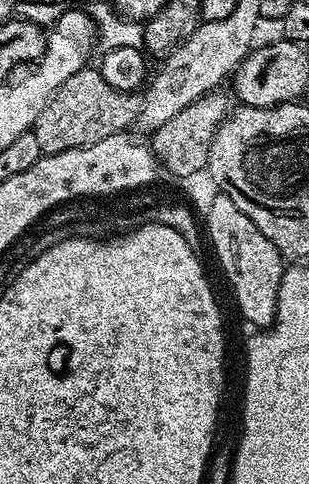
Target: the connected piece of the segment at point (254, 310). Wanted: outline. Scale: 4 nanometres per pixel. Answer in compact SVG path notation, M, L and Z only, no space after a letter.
M221 193L212 201L204 211L206 217L206 231L210 234L210 243L214 246L214 255L234 290L234 303L238 311L250 323L255 323L255 328L265 329L274 321L278 312L278 294L280 281L284 270L282 254L252 225L244 213L232 201L232 197Z

